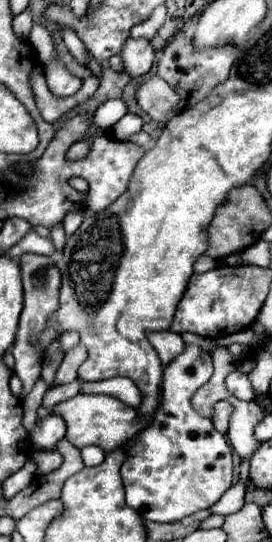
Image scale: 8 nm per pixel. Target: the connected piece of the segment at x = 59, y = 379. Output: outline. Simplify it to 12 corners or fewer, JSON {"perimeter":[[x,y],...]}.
{"perimeter":[[78,343],[66,353],[56,383],[72,383],[80,363],[86,359]]}

